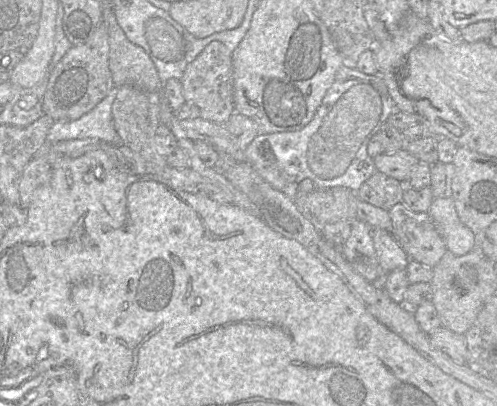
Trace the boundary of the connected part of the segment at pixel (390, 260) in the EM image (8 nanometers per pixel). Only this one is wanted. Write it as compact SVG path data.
M372 227L371 233L376 255L383 270L389 273L397 268L405 269L410 259L391 233L377 227Z

